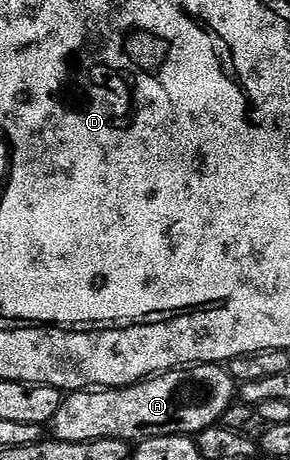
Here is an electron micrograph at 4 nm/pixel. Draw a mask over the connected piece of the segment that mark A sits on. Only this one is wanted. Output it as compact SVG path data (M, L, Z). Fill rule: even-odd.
M203 362L185 368L168 370L165 374L155 374L154 377L147 378L141 382L136 382L132 386L120 386L117 388L91 388L88 390L75 390L67 393L60 404L60 412L56 412L56 416L52 423L52 429L54 429L53 437L59 442L91 442L92 440L100 440L101 438L119 438L122 442L134 444L139 440L159 438L160 436L168 436L169 434L189 434L191 436L197 436L201 430L206 430L210 426L219 425L224 416L224 412L228 412L228 408L235 405L235 402L236 383L234 377L231 376L229 369L222 364Z

